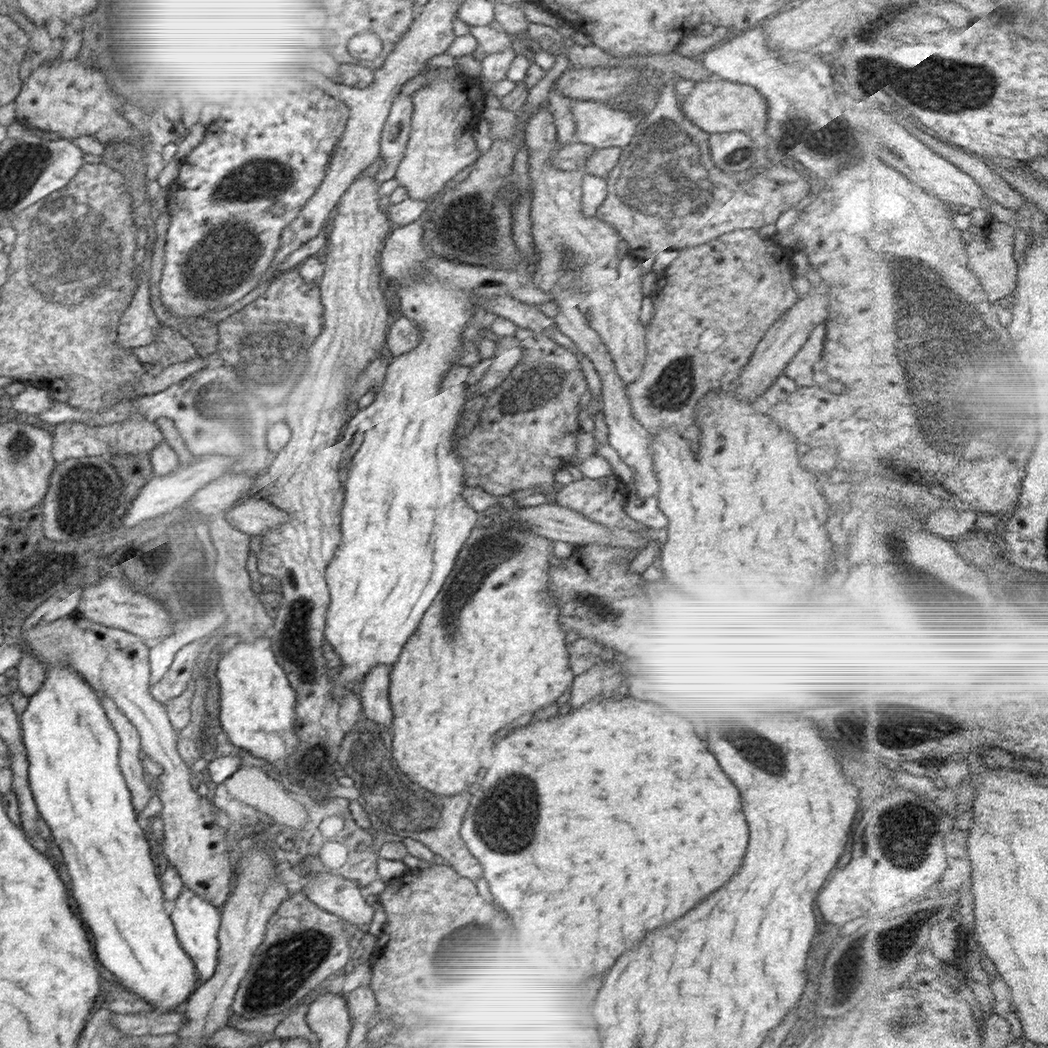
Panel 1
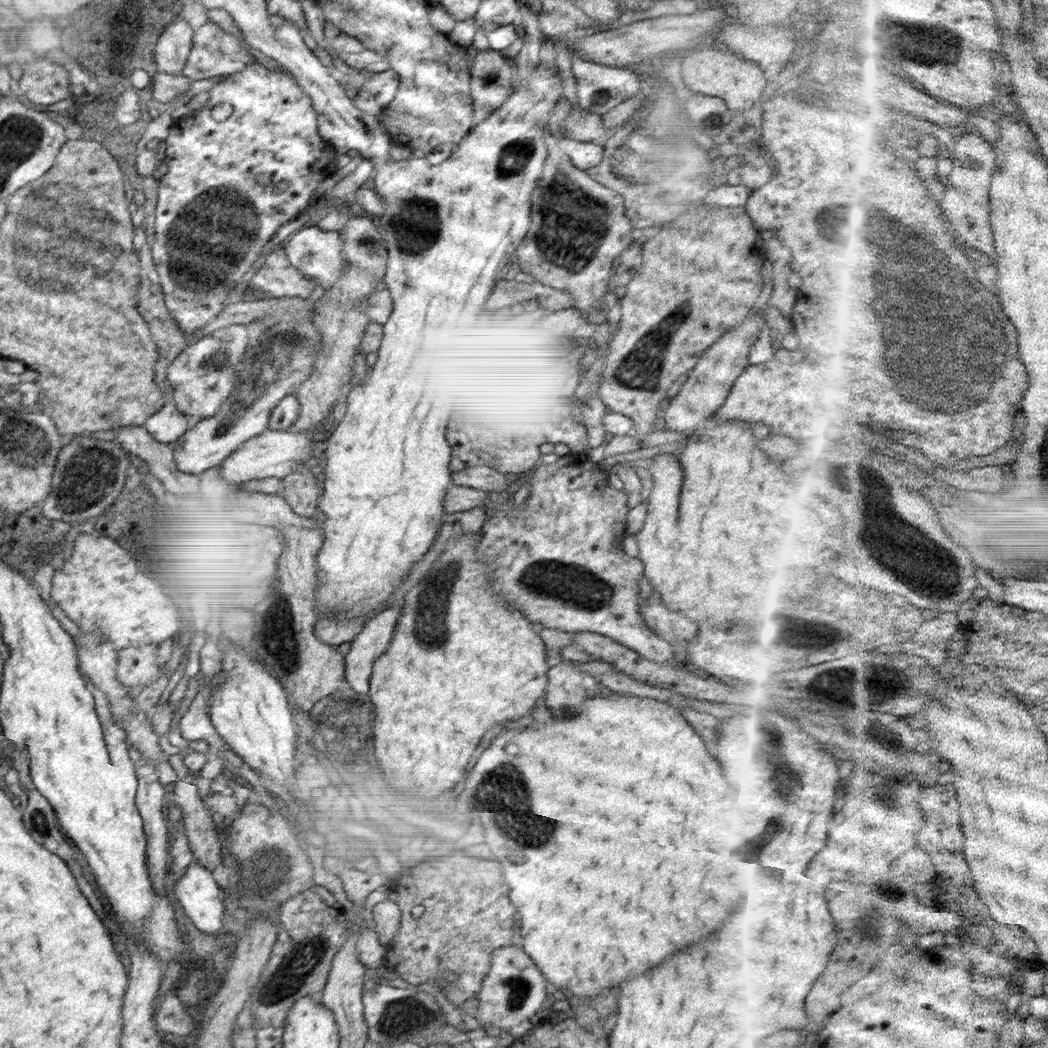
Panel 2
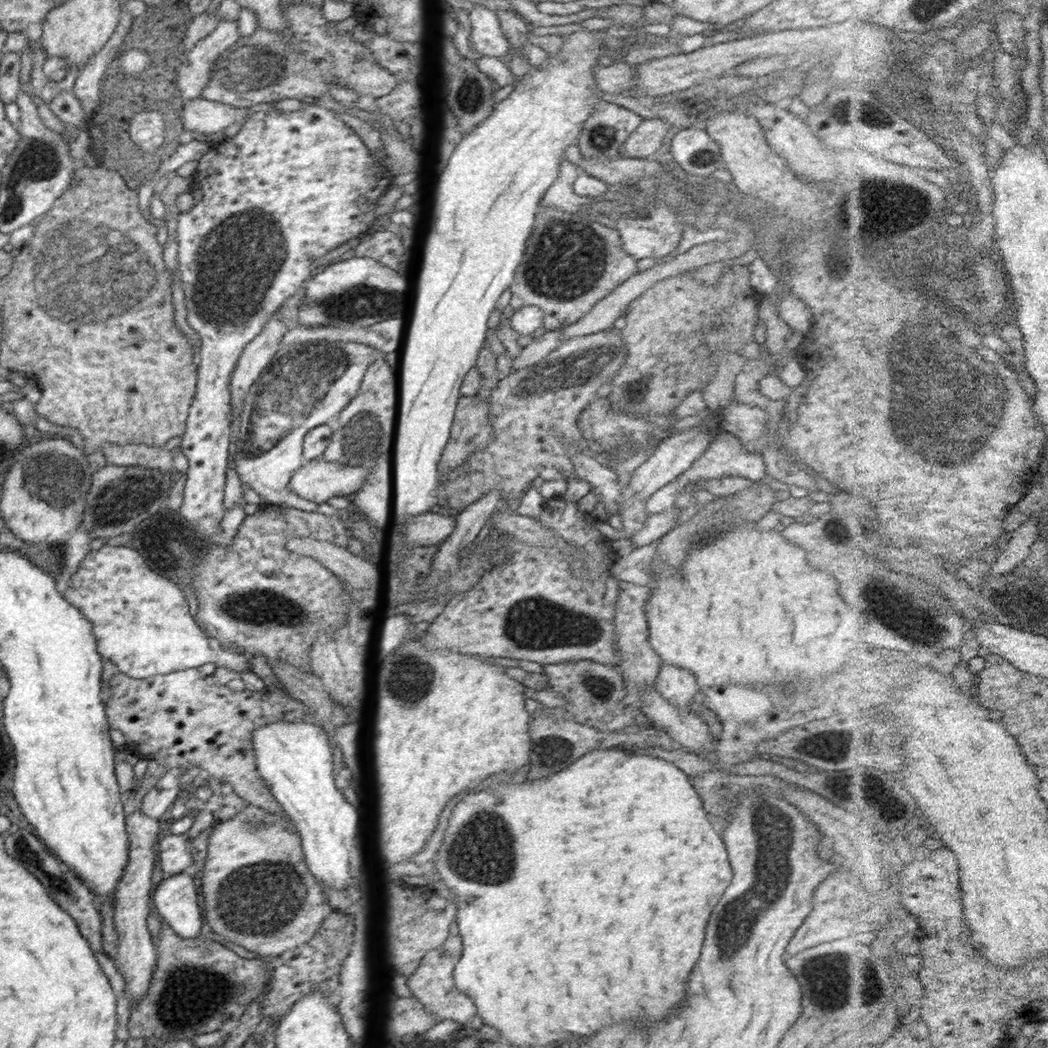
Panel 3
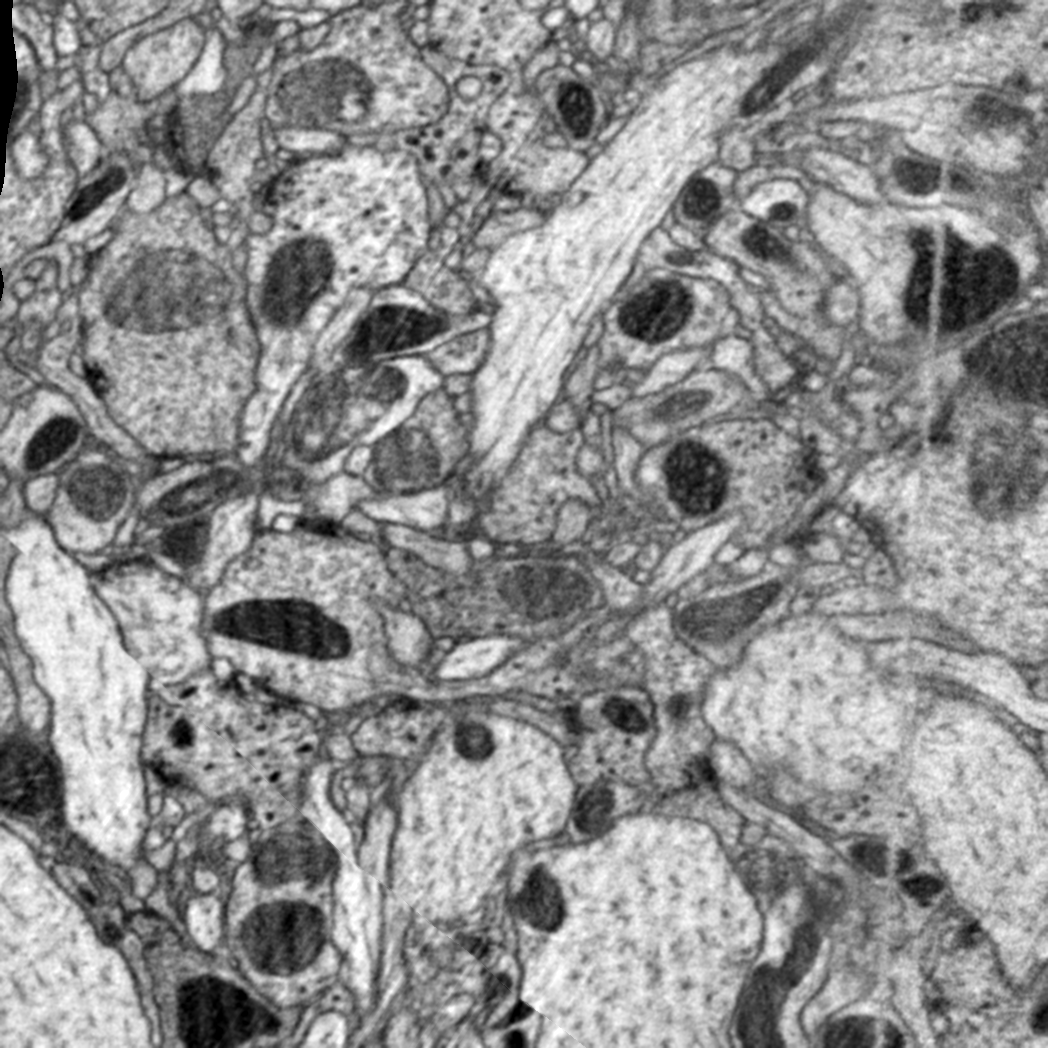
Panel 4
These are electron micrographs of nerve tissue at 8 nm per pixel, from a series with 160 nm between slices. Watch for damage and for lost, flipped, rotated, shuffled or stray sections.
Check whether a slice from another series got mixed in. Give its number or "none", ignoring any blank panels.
none

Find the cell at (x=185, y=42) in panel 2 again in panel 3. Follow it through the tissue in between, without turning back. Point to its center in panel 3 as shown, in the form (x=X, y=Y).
(x=195, y=73)

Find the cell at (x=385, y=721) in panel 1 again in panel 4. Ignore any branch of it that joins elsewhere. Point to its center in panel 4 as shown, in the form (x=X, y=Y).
(x=481, y=656)

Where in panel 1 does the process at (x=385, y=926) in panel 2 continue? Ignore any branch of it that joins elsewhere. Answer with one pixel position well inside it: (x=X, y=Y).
(x=334, y=894)

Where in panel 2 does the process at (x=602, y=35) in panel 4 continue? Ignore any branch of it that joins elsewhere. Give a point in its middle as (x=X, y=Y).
(x=499, y=9)

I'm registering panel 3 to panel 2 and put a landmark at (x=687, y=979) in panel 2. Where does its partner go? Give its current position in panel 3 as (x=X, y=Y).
(x=643, y=1008)

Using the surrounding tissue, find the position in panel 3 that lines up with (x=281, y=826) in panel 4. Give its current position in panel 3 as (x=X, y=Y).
(x=247, y=793)

